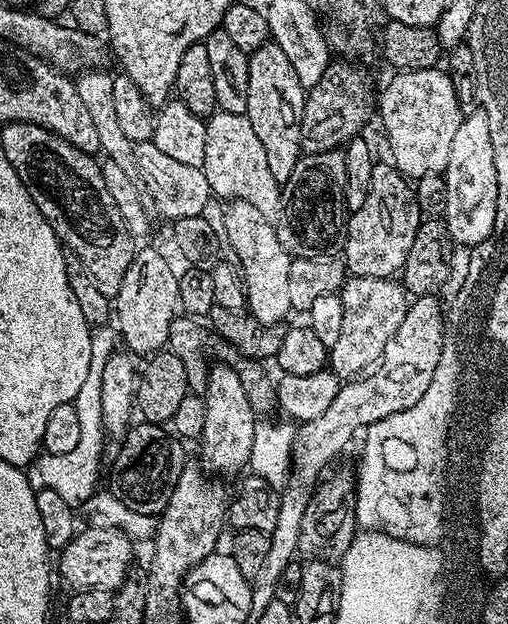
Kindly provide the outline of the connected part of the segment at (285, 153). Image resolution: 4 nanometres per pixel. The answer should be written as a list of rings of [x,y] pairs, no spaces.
[[[267,41],[248,57],[248,120],[254,125],[254,133],[258,133],[258,141],[262,141],[262,149],[266,149],[266,161],[270,164],[270,173],[274,173],[274,181],[281,185],[294,173],[294,165],[300,160],[300,122],[304,112],[304,96],[306,90],[299,83],[297,74],[289,58],[279,45]]]

